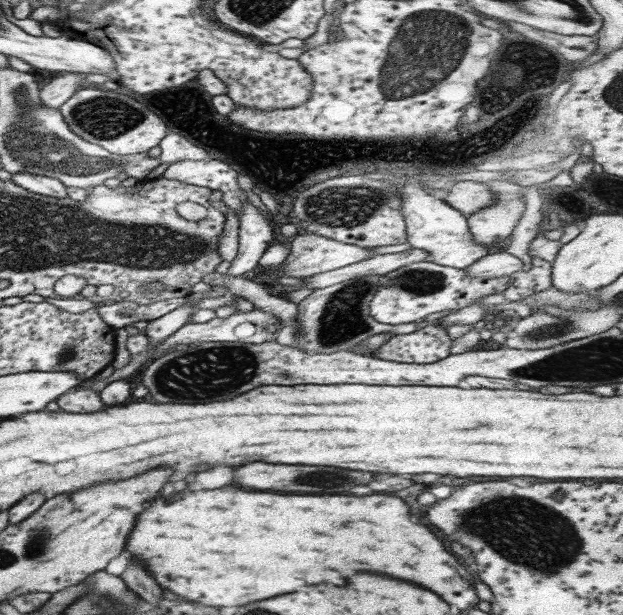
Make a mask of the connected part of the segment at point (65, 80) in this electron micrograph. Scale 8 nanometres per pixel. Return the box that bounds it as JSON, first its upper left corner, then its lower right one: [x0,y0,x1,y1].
[39,73,84,108]

